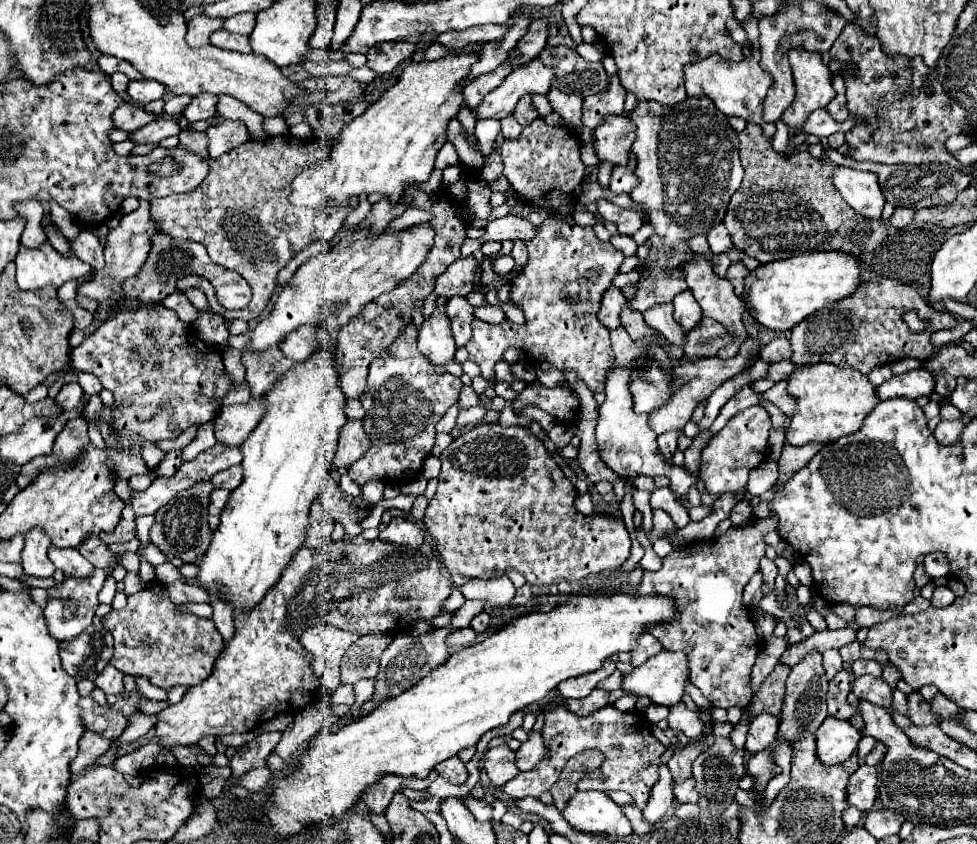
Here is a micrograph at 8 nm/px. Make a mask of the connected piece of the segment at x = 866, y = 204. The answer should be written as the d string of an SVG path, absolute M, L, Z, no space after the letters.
M839 167L833 175L833 183L839 189L841 197L847 201L847 205L851 205L859 215L875 221L881 219L885 197L873 173Z

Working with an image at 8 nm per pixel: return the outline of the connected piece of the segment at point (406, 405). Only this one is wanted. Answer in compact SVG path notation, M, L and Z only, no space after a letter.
M407 325L401 335L397 337L397 341L389 347L389 351L383 355L383 359L375 359L369 367L369 377L367 377L367 389L365 393L359 397L363 409L365 409L365 417L363 417L363 427L365 433L371 441L371 447L365 451L365 457L361 457L357 463L353 463L349 467L349 477L363 487L367 481L371 479L381 479L387 485L401 481L403 477L415 475L421 471L423 461L431 455L433 443L435 443L435 425L437 421L445 415L445 411L457 401L459 393L461 393L461 379L453 377L451 373L447 373L443 367L435 367L433 363L429 363L417 349L417 329L415 325Z

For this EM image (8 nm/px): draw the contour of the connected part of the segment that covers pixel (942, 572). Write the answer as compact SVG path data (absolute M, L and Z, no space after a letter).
M929 553L925 557L925 573L931 575L933 579L947 577L949 575L949 563L945 553Z

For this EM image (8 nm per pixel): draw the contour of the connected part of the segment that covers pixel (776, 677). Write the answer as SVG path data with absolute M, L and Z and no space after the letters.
M777 665L773 669L773 673L765 679L765 683L761 685L761 689L757 691L757 695L751 699L751 715L759 715L759 713L771 713L771 715L779 715L781 705L783 705L783 697L785 697L785 681L789 675L789 667L787 665Z

